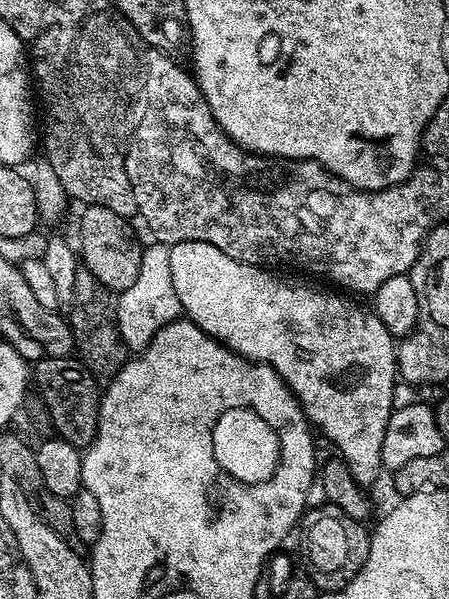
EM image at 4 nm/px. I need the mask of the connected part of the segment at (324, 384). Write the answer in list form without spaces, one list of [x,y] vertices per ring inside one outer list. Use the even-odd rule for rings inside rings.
[[[179,242],[172,245],[169,249],[171,254],[171,282],[175,285],[175,294],[179,294],[179,302],[181,303],[181,311],[193,323],[198,324],[205,333],[211,338],[215,338],[218,342],[230,348],[238,356],[245,357],[246,360],[254,361],[258,364],[266,364],[276,370],[285,380],[285,385],[293,392],[293,397],[301,403],[301,409],[305,412],[305,418],[310,425],[318,433],[321,432],[334,444],[336,451],[342,460],[349,464],[351,474],[355,478],[355,482],[366,486],[372,486],[377,479],[383,475],[381,466],[381,447],[383,446],[383,434],[387,428],[387,422],[391,418],[395,401],[393,401],[393,383],[398,383],[397,374],[397,353],[395,351],[395,338],[387,330],[387,326],[383,326],[383,322],[379,322],[376,312],[368,307],[360,308],[357,304],[352,304],[344,295],[338,294],[336,291],[324,292],[321,288],[316,288],[313,284],[304,284],[301,280],[296,280],[296,275],[285,274],[289,276],[280,276],[280,271],[270,270],[265,266],[256,264],[244,264],[241,260],[231,258],[231,254],[223,254],[223,250],[211,246],[211,242]]]

